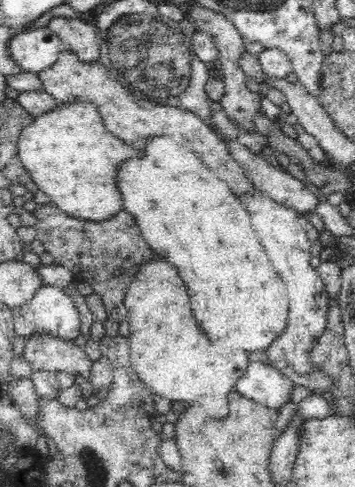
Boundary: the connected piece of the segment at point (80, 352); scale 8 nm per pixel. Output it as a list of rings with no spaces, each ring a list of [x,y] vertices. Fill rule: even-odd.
[[[34,335],[32,339],[25,342],[26,347],[23,357],[30,363],[33,372],[42,370],[67,372],[73,379],[85,378],[88,382],[92,376],[92,361],[82,347],[76,346],[74,343],[67,343],[64,340],[57,339],[51,335]]]

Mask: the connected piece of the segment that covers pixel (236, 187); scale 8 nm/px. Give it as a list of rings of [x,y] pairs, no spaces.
[[[64,48],[58,54],[58,60],[52,66],[38,72],[42,82],[42,90],[53,96],[59,103],[80,99],[92,103],[101,114],[106,128],[116,139],[123,140],[139,154],[144,154],[146,144],[156,136],[166,136],[174,139],[180,147],[185,147],[196,154],[212,172],[225,180],[230,190],[237,196],[244,196],[258,190],[253,180],[238,164],[232,153],[228,153],[228,143],[222,139],[214,128],[198,115],[179,107],[159,105],[157,101],[130,92],[122,83],[110,75],[109,68],[98,58],[96,62],[80,62],[80,59],[69,49]]]

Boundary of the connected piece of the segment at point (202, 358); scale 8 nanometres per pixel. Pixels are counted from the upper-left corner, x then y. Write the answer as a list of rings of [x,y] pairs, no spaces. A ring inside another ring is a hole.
[[[158,258],[146,263],[139,269],[137,276],[133,278],[124,300],[127,309],[126,321],[130,329],[130,362],[133,363],[139,379],[150,389],[153,394],[158,394],[168,400],[176,402],[198,402],[200,398],[210,398],[208,408],[214,418],[229,416],[229,401],[226,396],[232,392],[236,380],[246,370],[246,353],[240,352],[234,356],[234,360],[228,360],[216,352],[212,341],[201,330],[200,325],[194,322],[192,310],[190,310],[190,298],[186,294],[186,286],[176,269],[164,258]]]

